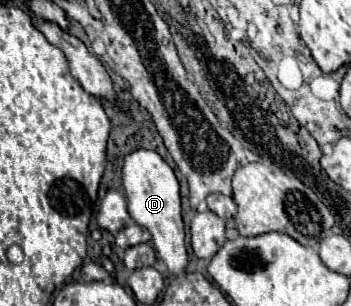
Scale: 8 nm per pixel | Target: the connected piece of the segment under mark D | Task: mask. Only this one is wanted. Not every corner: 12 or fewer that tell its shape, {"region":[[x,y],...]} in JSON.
{"region":[[146,148],[124,158],[130,216],[172,274],[188,264],[180,184]]}

